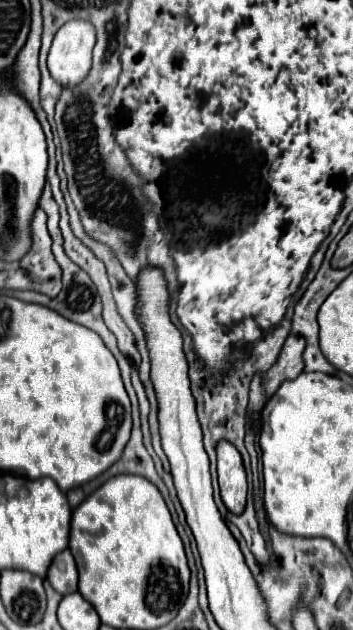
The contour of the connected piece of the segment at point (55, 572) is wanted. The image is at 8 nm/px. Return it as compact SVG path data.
M64 550L64 552L54 556L46 578L52 584L52 588L56 592L60 592L60 594L70 594L70 592L76 590L78 572L76 572L74 558L72 558L72 554L68 550Z

